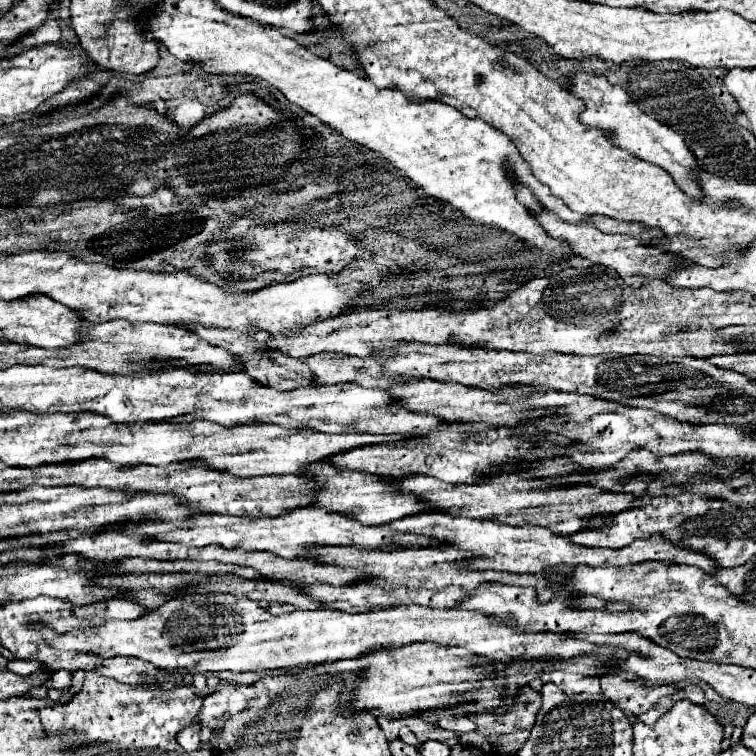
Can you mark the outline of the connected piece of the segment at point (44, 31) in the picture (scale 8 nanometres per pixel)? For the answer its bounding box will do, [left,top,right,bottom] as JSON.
[18,14,64,52]

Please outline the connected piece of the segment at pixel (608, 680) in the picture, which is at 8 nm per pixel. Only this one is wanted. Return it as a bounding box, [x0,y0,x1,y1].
[600,674,678,716]

